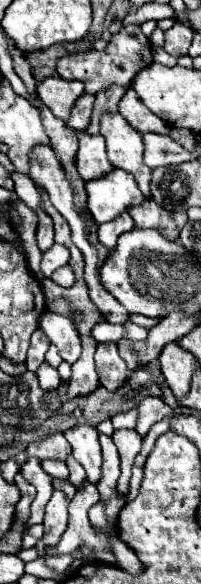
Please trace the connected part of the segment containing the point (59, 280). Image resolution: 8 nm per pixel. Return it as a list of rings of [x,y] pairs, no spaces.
[[[64,265],[64,267],[60,267],[60,269],[56,269],[54,273],[52,273],[52,277],[50,277],[56,285],[60,285],[60,287],[68,287],[68,285],[74,285],[74,273],[72,273],[72,269],[68,267],[68,265]]]

